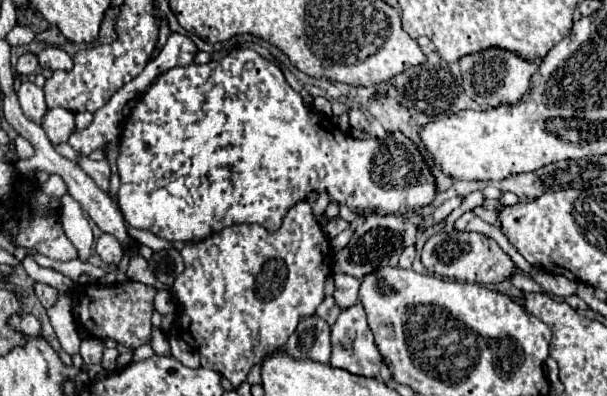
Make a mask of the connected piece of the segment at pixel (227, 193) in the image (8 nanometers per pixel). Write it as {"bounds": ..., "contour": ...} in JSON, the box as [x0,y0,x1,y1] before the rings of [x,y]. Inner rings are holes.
{"bounds":[118,48,436,242],"contour":[[[250,48],[234,50],[226,58],[218,60],[218,62],[192,64],[192,66],[184,66],[184,68],[182,66],[176,66],[176,70],[168,70],[168,74],[162,74],[146,90],[146,94],[142,94],[138,98],[136,108],[132,110],[132,114],[130,114],[126,126],[124,126],[122,138],[120,138],[120,154],[118,154],[118,176],[122,180],[122,186],[118,190],[120,210],[124,214],[124,220],[130,226],[150,230],[150,232],[154,232],[156,236],[160,236],[164,240],[180,240],[180,242],[192,242],[192,240],[204,240],[204,238],[208,238],[210,234],[214,234],[214,232],[218,232],[218,230],[224,228],[224,218],[226,218],[226,226],[244,224],[244,222],[256,222],[256,224],[262,224],[266,230],[274,232],[274,230],[280,228],[284,214],[296,202],[304,200],[310,190],[328,192],[330,194],[330,200],[336,200],[338,204],[348,204],[352,210],[360,208],[364,214],[370,214],[376,208],[382,208],[386,212],[392,212],[392,214],[400,214],[402,216],[408,210],[416,210],[416,208],[428,206],[434,200],[434,196],[436,196],[436,186],[434,186],[434,178],[430,174],[430,168],[426,166],[426,162],[420,156],[418,148],[404,134],[398,134],[398,140],[400,142],[396,144],[390,138],[386,138],[382,142],[376,140],[376,138],[370,138],[370,140],[350,138],[334,122],[326,120],[324,116],[320,116],[312,108],[308,108],[302,102],[302,96],[290,88],[290,84],[286,82],[282,70],[276,64],[272,64],[266,58],[262,58],[258,52],[254,52]],[[178,176],[184,176],[186,178],[186,188],[190,190],[190,196],[194,200],[192,204],[186,204],[186,200],[180,200],[176,196],[170,196],[168,190],[164,188],[168,182],[176,180]]]}

